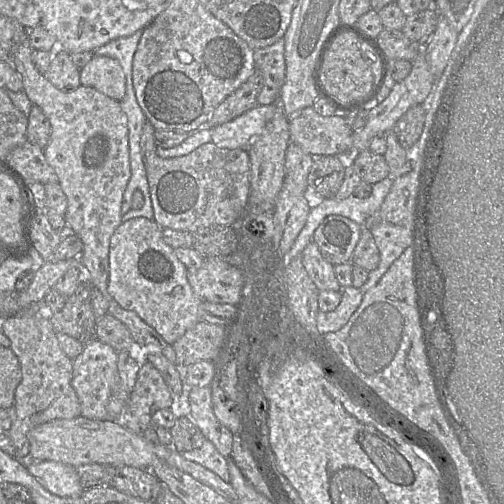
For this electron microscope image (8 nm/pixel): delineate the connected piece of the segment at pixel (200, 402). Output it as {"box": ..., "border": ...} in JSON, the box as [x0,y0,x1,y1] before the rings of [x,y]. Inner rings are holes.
{"box":[189,387,233,458],"border":[[[193,387],[190,389],[189,402],[190,418],[201,430],[205,439],[213,443],[222,456],[230,458],[233,434],[219,422],[213,412],[211,387]]]}

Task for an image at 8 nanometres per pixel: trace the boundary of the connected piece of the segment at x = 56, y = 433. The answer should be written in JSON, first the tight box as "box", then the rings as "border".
{"box":[28,415,237,503],"border":[[[81,415],[73,419],[54,419],[33,428],[28,434],[28,439],[30,456],[34,461],[52,460],[73,467],[84,464],[102,464],[150,469],[153,459],[158,457],[168,465],[210,486],[227,500],[237,503],[237,494],[230,482],[225,482],[204,466],[185,459],[172,446],[164,446],[147,440],[142,434],[133,433],[119,421],[94,420]]]}

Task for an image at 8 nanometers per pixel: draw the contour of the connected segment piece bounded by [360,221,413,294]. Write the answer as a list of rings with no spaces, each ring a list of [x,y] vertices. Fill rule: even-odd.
[[[381,221],[369,230],[379,251],[379,264],[376,269],[368,274],[367,281],[360,287],[362,294],[374,287],[382,276],[387,272],[392,263],[400,257],[403,251],[413,246],[413,231],[401,226],[397,226],[386,221]]]

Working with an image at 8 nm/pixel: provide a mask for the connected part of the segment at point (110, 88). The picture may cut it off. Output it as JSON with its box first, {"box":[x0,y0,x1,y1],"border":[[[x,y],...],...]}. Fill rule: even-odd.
{"box":[80,55,126,101],"border":[[[94,55],[80,70],[80,82],[117,101],[126,93],[124,71],[117,59],[108,56]]]}

